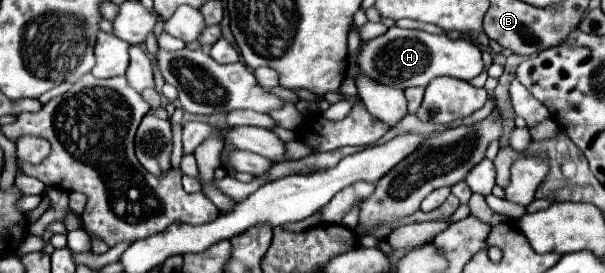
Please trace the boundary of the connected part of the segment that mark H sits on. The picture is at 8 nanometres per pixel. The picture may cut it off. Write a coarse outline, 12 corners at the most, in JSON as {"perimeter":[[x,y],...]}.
{"perimeter":[[391,26],[359,50],[359,68],[395,88],[471,80],[479,48]]}

